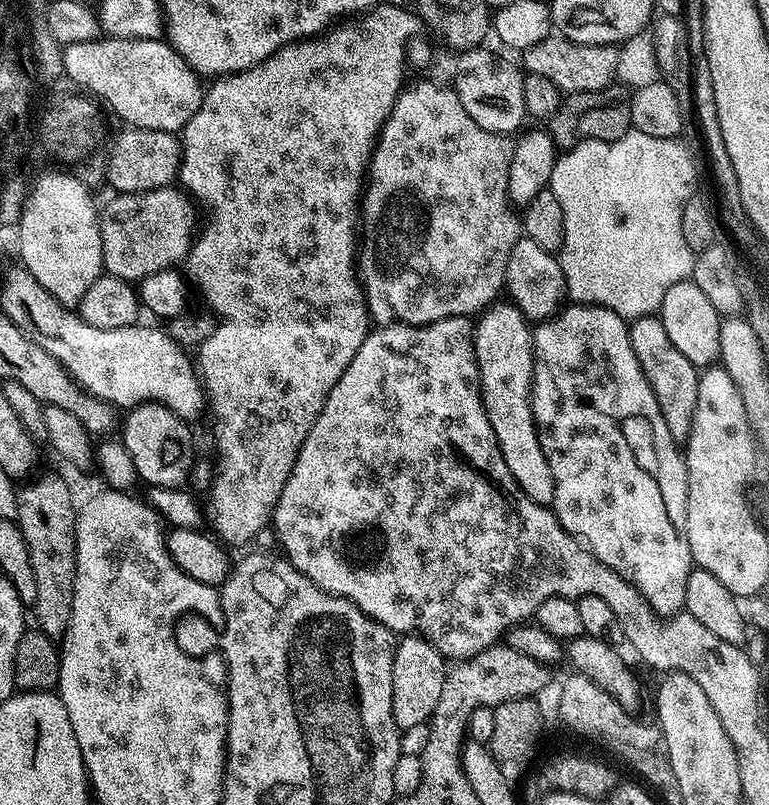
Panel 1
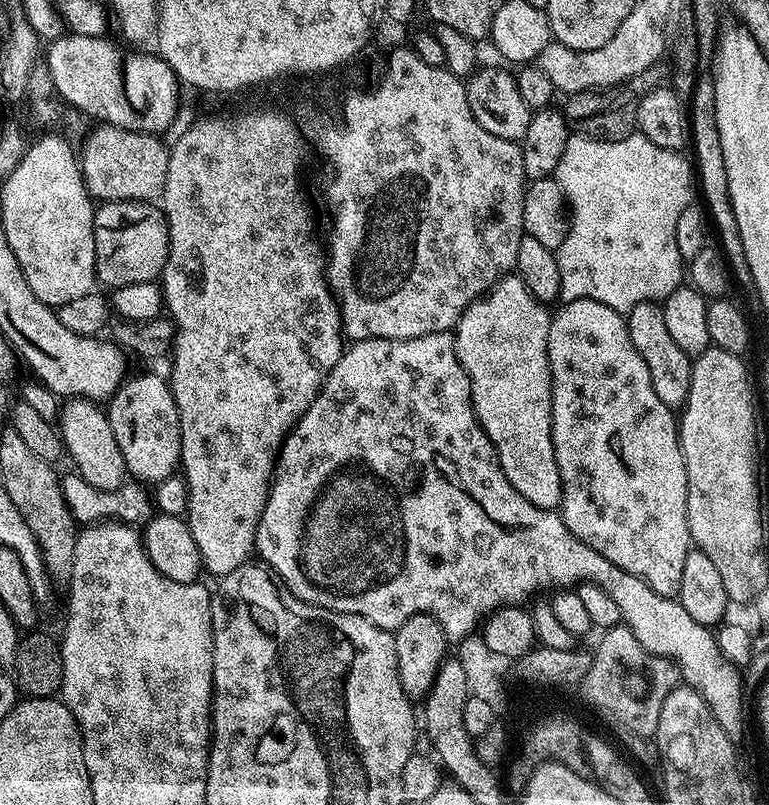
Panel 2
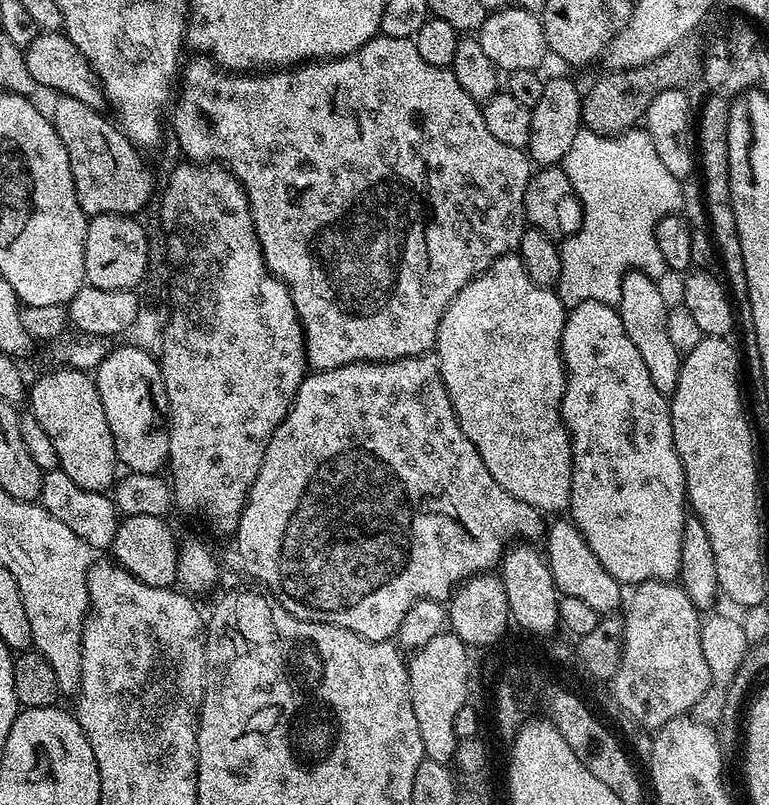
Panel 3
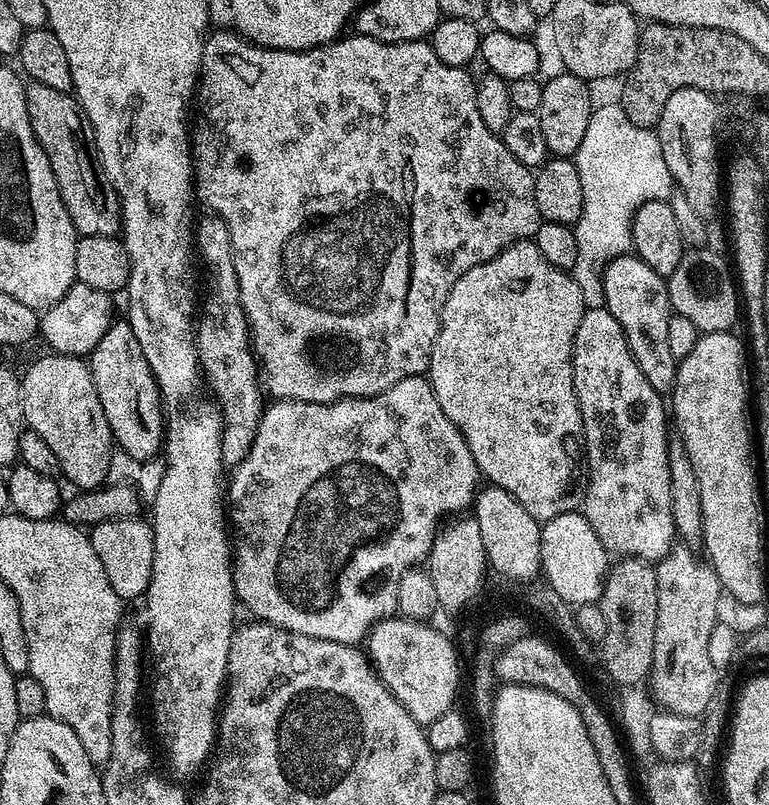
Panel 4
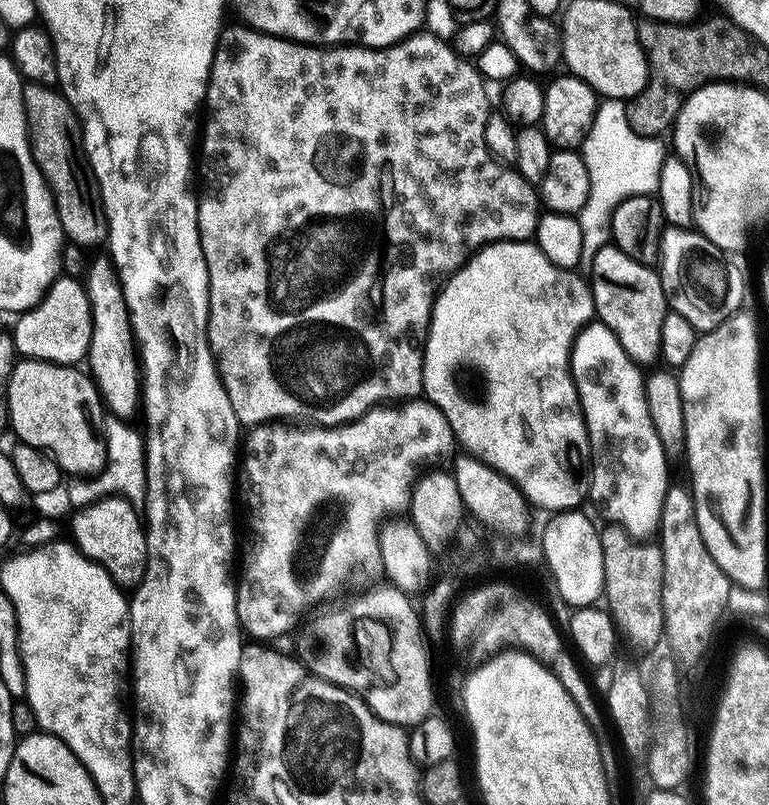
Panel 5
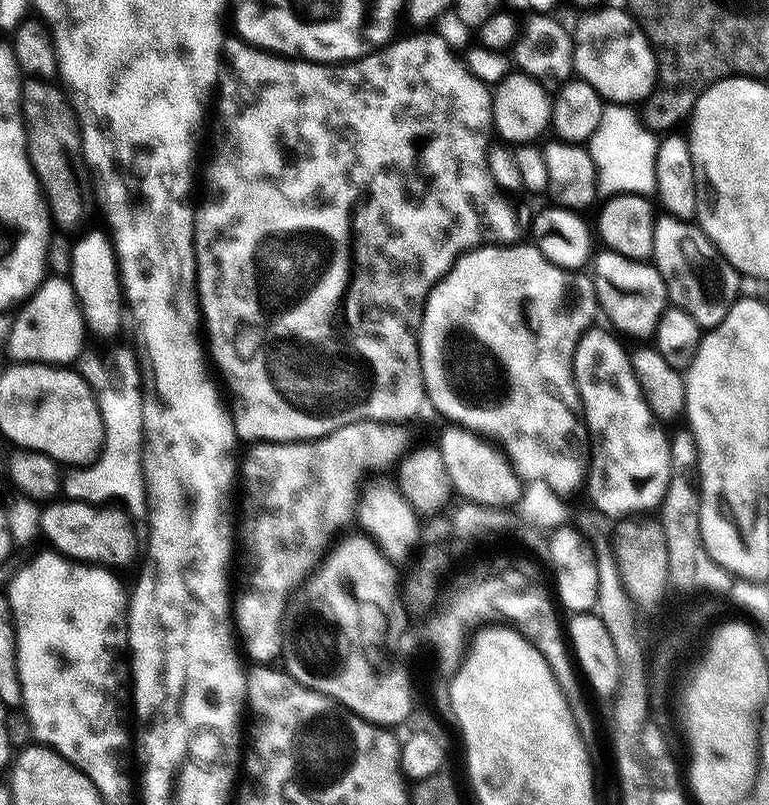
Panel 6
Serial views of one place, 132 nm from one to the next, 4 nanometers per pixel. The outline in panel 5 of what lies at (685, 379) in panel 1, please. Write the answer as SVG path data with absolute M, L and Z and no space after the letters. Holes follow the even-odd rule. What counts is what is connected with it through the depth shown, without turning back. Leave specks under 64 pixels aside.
M614 246L603 248L598 250L598 254L594 254L590 271L590 286L598 286L598 300L604 302L594 309L599 323L607 326L616 335L618 342L622 342L622 350L626 350L626 354L635 364L647 366L657 363L662 346L662 318L666 318L670 311L659 271L647 264L634 262L634 258L622 254L622 250ZM608 298L614 298L614 302L620 298L628 308L628 314L612 314L612 310L608 310Z

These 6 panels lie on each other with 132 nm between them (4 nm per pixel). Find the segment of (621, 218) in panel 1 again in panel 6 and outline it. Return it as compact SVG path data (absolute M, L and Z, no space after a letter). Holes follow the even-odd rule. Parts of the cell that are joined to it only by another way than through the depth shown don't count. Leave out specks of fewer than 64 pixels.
M608 106L586 147L596 167L596 186L605 197L617 194L648 196L656 191L657 133L644 125L631 107Z

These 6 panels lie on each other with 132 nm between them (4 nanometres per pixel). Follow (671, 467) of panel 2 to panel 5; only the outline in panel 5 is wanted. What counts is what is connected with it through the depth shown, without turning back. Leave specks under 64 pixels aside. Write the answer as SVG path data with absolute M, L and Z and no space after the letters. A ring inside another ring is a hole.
M589 322L572 343L572 380L576 383L576 393L580 399L580 409L584 411L584 421L588 427L588 447L590 449L590 496L600 503L600 508L608 512L608 520L620 525L633 538L648 538L660 527L662 502L670 487L668 467L670 461L662 450L658 430L650 422L650 410L646 406L644 382L646 379L641 365L635 364L622 350L622 342L604 324Z

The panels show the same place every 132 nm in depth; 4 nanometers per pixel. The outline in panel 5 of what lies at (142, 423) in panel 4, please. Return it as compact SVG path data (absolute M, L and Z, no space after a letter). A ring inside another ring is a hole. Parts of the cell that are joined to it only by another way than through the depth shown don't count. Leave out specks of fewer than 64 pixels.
M107 255L93 259L86 274L86 287L90 314L92 315L92 337L86 357L86 368L90 373L104 407L113 417L131 421L140 404L140 376L138 345L132 335L132 315L128 312L120 277Z

